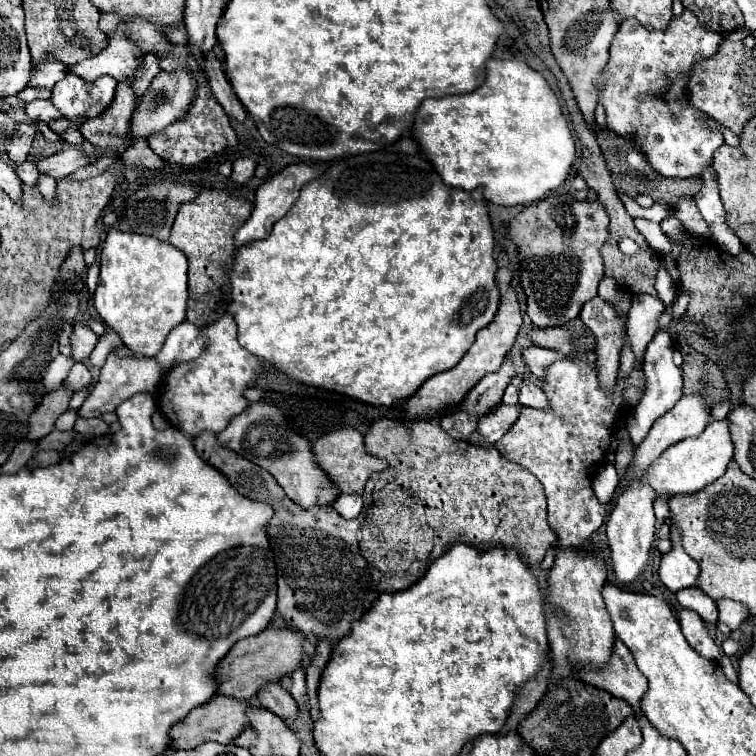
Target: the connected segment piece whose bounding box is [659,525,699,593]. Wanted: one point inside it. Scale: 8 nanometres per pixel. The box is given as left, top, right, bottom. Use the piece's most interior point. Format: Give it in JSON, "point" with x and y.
{"point":[678,571]}

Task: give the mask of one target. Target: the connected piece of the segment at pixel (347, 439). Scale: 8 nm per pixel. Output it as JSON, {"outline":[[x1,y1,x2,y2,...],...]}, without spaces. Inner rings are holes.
{"outline":[[345,427,345,429,319,437,313,443,313,453,315,453,315,461,321,465,321,469,325,473,329,473,329,477,333,477,333,483,337,485,337,489,341,493,359,493,361,495,365,489,365,483,367,483,367,477,375,471,385,471,389,467,385,459,375,457,365,449,363,435,353,427]]}

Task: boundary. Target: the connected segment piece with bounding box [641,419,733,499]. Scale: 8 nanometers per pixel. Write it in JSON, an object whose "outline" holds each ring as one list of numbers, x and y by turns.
{"outline":[[727,419,711,421,699,437,683,439,683,441,671,445,669,449,665,449,661,453,661,457,655,459,647,467,641,481,653,487,655,499,671,499,677,495,695,495,701,489,705,489,707,485,711,485,713,481,717,481,725,473,727,463,731,459,733,459,733,443,731,443]]}

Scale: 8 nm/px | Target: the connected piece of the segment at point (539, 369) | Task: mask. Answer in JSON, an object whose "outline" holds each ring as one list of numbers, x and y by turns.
{"outline":[[531,345,523,351,523,359,529,367,529,371,537,377,537,379,545,379,547,375,547,369,551,363,555,361,561,361,565,355,561,351,555,351,555,349,545,349,545,347,537,347,537,345]]}

